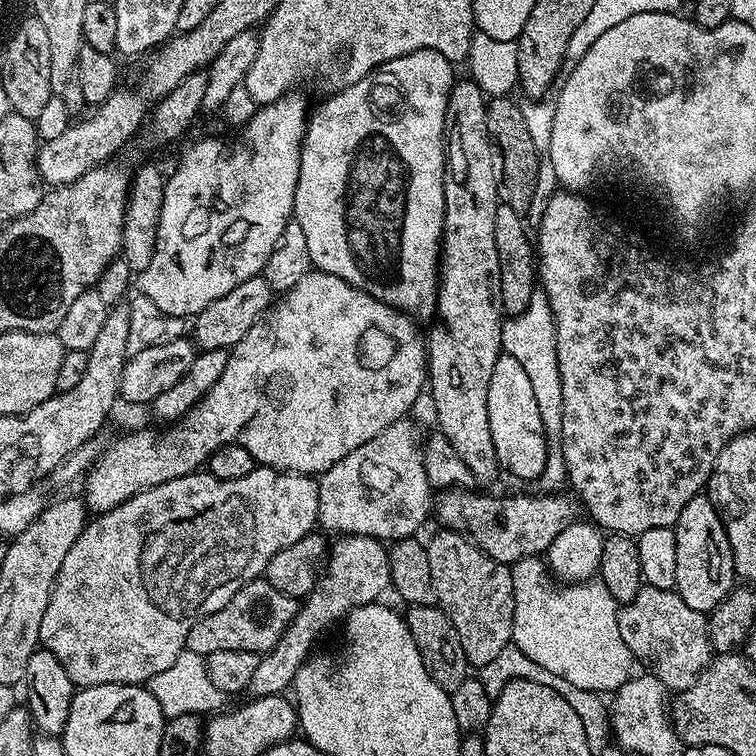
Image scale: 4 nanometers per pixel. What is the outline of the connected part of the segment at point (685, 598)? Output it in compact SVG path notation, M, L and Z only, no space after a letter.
M701 494L686 502L674 527L678 542L678 578L674 590L682 598L682 602L690 606L690 610L710 614L738 584L730 538L726 538L726 526L711 500L707 495Z

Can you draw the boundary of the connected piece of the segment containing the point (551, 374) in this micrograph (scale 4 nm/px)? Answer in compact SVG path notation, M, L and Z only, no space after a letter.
M537 290L530 298L524 312L517 316L508 316L502 330L503 355L515 358L526 370L530 378L530 387L534 389L534 399L538 402L538 414L542 414L542 426L548 437L548 457L546 466L538 478L543 491L548 494L555 493L565 487L568 475L566 474L566 462L562 458L562 442L560 431L562 430L562 378L558 374L558 350L556 349L556 331L554 330L554 314L550 310L550 302L543 290Z

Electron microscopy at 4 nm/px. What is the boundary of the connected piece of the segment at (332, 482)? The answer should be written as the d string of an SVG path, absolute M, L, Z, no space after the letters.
M405 418L386 426L378 438L350 450L318 480L319 527L325 533L373 536L381 542L416 536L434 508L434 489L426 476L420 432Z

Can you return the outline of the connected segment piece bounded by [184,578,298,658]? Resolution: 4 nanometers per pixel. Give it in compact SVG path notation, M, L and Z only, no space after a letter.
M267 578L249 580L222 606L222 610L214 610L214 614L204 616L190 630L190 634L184 643L187 651L208 657L216 650L216 640L222 646L228 646L228 650L246 650L263 654L268 652L282 638L286 626L294 618L298 607L297 597L282 594L282 590L274 590L274 586Z

